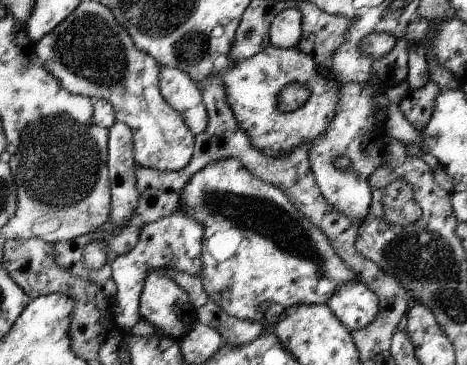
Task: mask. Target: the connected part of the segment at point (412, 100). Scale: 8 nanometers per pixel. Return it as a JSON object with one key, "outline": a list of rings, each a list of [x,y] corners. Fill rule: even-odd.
{"outline":[[[429,80],[423,89],[408,90],[407,95],[399,103],[399,110],[417,131],[422,131],[431,120],[435,99],[440,91],[434,82]]]}

